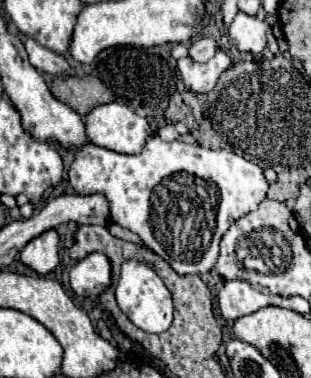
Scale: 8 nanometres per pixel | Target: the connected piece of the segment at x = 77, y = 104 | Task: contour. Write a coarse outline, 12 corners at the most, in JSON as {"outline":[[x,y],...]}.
{"outline":[[58,76],[50,92],[80,116],[114,100],[96,76]]}

